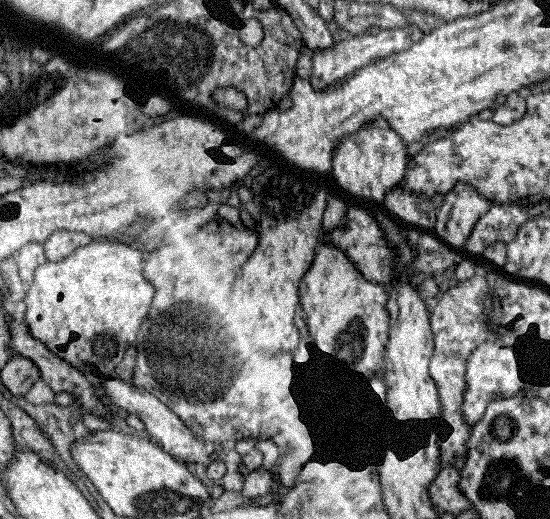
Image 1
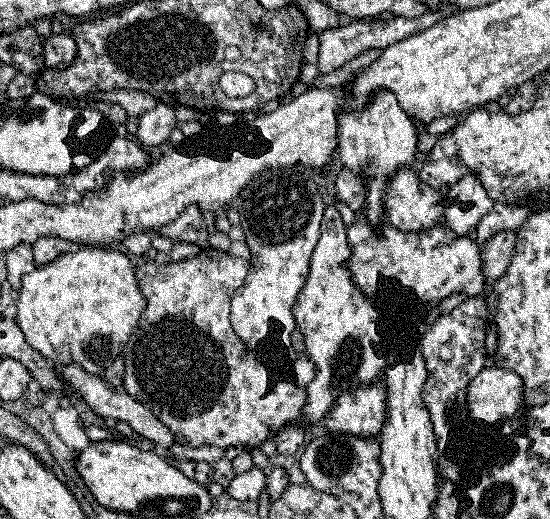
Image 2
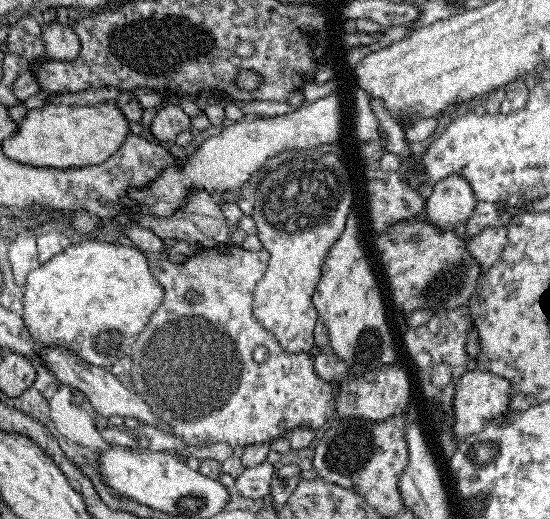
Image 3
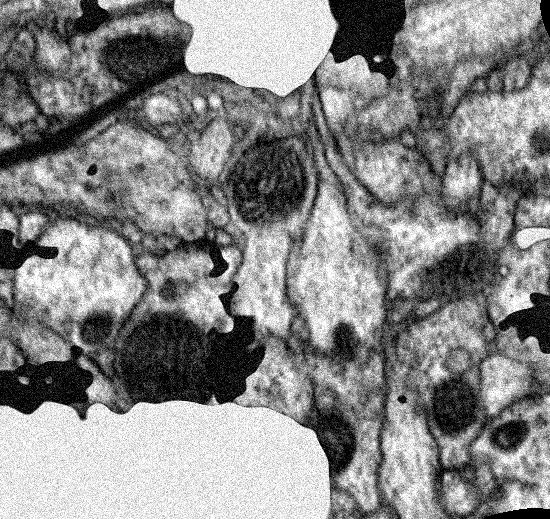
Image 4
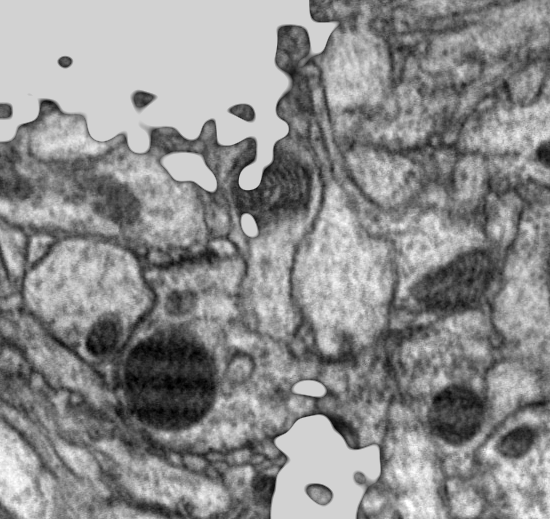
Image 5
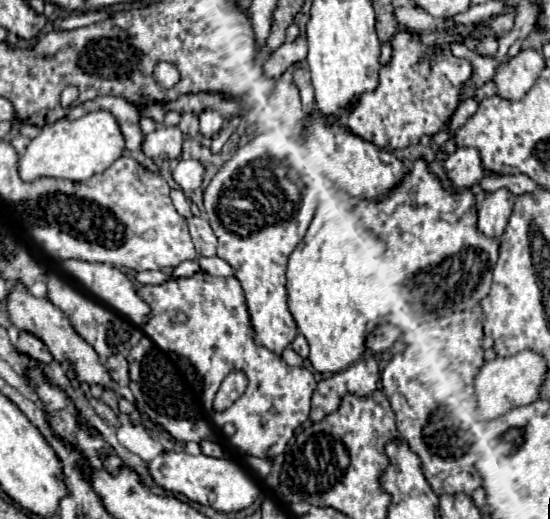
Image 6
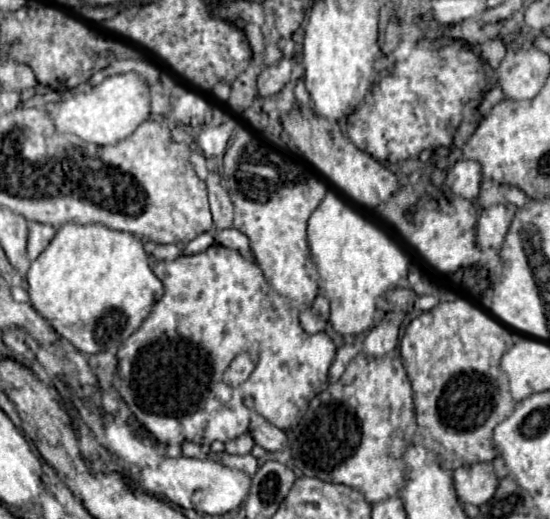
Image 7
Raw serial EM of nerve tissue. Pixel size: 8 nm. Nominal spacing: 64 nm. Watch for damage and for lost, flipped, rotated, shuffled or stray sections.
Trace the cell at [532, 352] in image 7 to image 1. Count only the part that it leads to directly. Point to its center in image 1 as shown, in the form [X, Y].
[494, 371]

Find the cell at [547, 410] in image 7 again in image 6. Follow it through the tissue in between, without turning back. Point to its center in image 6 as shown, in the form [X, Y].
[544, 467]

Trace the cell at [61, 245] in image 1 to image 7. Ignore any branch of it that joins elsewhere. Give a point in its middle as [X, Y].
[39, 235]

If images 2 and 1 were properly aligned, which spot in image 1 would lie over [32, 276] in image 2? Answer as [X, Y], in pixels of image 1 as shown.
[41, 268]

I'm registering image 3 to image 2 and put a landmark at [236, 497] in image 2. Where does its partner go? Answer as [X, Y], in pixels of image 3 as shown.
[247, 494]

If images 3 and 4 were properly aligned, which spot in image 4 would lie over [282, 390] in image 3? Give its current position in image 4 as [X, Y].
[263, 388]

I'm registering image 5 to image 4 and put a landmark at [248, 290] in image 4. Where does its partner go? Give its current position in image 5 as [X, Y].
[253, 301]

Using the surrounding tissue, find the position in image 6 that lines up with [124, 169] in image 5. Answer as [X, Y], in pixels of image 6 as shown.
[107, 194]

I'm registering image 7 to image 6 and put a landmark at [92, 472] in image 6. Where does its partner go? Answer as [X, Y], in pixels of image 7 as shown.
[76, 475]

